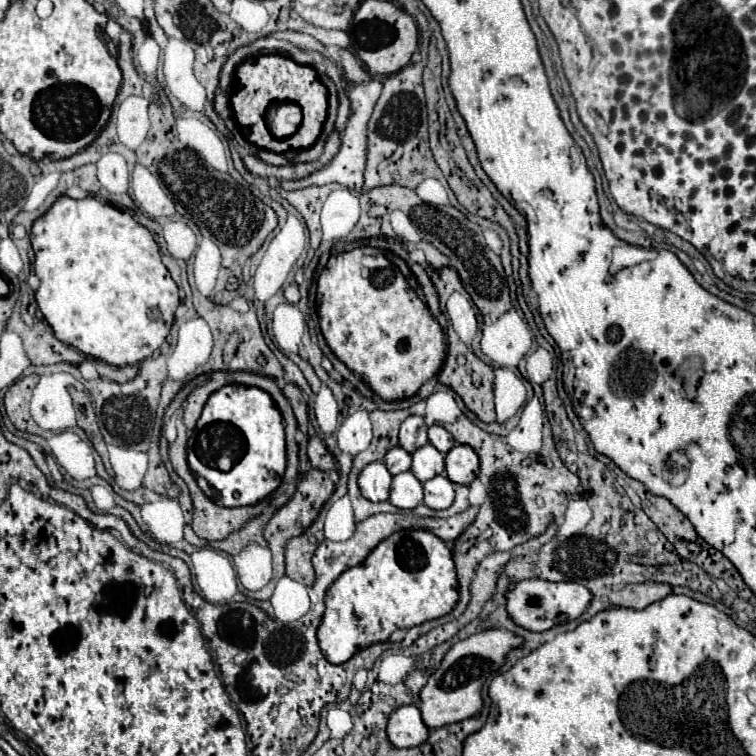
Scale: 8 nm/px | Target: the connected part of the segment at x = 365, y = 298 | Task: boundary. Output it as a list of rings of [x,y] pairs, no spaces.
[[[359,246],[331,256],[317,280],[317,312],[323,338],[331,352],[383,400],[403,400],[431,380],[445,362],[447,342],[443,328],[431,316],[427,304],[407,284],[399,266],[383,250]]]

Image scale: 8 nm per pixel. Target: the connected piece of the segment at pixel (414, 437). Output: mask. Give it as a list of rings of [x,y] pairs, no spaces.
[[[409,416],[403,424],[401,424],[401,432],[399,432],[399,446],[403,450],[407,450],[409,454],[413,454],[417,448],[425,446],[429,442],[427,438],[427,424],[421,416]]]

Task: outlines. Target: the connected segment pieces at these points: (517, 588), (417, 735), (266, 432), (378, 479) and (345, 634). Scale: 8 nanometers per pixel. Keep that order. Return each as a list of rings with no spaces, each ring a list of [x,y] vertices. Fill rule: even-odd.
[[[529,578],[511,584],[511,588],[505,592],[505,600],[505,610],[517,626],[523,626],[531,632],[545,632],[557,624],[579,618],[585,612],[591,594],[577,582],[547,582],[541,578]]]
[[[401,706],[387,724],[387,738],[395,748],[413,748],[427,740],[427,726],[421,720],[417,706]]]
[[[227,384],[219,388],[197,420],[187,442],[189,466],[199,488],[219,506],[249,506],[269,496],[285,472],[283,416],[273,398],[257,386]]]
[[[383,462],[367,464],[359,474],[359,490],[371,502],[383,502],[389,498],[391,474]]]
[[[427,530],[391,534],[327,590],[325,614],[317,630],[323,656],[331,664],[343,664],[361,648],[389,640],[395,630],[409,630],[445,616],[457,604],[457,586],[451,550],[443,540]]]

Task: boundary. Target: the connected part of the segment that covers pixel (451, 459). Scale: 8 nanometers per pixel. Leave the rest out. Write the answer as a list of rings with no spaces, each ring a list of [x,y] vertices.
[[[465,444],[453,446],[445,456],[445,464],[447,464],[447,478],[455,484],[467,486],[479,474],[479,458],[473,452],[473,448]]]

